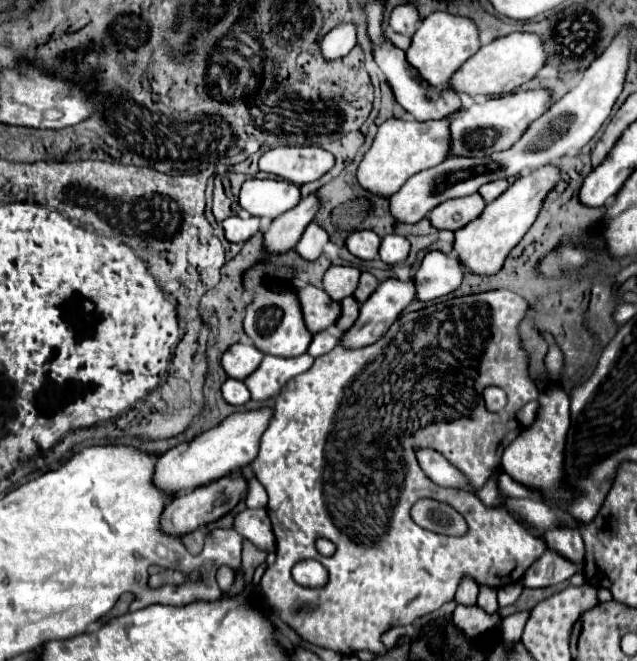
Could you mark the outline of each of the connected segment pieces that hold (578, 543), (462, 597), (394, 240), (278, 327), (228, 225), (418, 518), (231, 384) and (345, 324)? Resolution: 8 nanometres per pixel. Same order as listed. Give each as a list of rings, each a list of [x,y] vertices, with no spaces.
[[[561,527],[561,529],[547,531],[545,533],[545,541],[547,541],[547,547],[551,551],[555,551],[561,557],[573,561],[575,565],[579,565],[583,561],[583,553],[585,553],[583,539],[581,539],[581,535],[575,529]]]
[[[471,577],[461,579],[457,593],[455,593],[455,601],[463,605],[473,605],[477,601],[477,583]]]
[[[387,235],[381,239],[381,249],[379,249],[379,257],[383,263],[387,265],[395,265],[401,263],[403,259],[407,259],[409,255],[409,241],[401,235]]]
[[[255,261],[243,273],[243,289],[251,295],[243,319],[245,333],[261,353],[277,357],[299,357],[307,353],[307,347],[313,341],[313,333],[305,329],[305,321],[301,317],[301,303],[297,301],[297,291],[291,285],[293,277],[293,267],[275,265],[271,261]]]
[[[233,215],[223,221],[223,229],[225,229],[225,237],[233,243],[249,241],[259,231],[259,217],[241,219],[241,217]]]
[[[421,499],[413,505],[411,517],[423,529],[442,533],[441,529],[449,529],[448,535],[457,536],[457,529],[467,529],[465,519],[451,507],[433,499]]]
[[[229,377],[229,379],[223,383],[221,391],[223,391],[223,399],[225,399],[229,405],[243,405],[243,403],[247,403],[247,401],[251,399],[251,393],[249,393],[247,385],[243,385],[243,381],[233,379],[233,377]]]
[[[351,295],[351,297],[345,297],[341,301],[341,321],[337,321],[337,329],[341,331],[347,331],[353,327],[353,321],[357,321],[357,313],[359,313],[359,307],[361,303]]]

